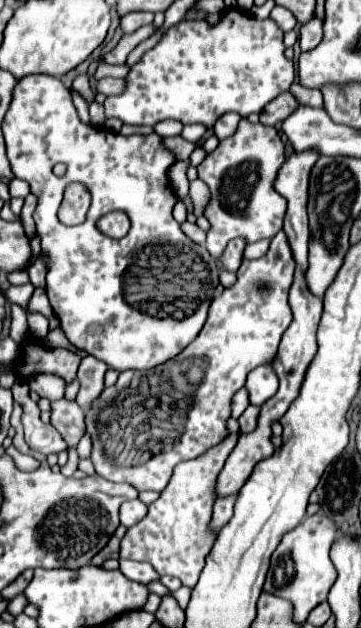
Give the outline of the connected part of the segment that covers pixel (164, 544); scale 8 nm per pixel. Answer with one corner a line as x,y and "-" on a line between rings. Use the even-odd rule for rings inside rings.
227,435
217,447
211,447
201,457
177,465
169,485
161,491
161,497
149,505
147,517
141,523
129,527
121,539
121,559
147,561
159,575
177,577
189,589
197,585
205,557
217,539
217,531
211,529
211,513
217,499
215,483
225,459
237,445
237,439
239,435

